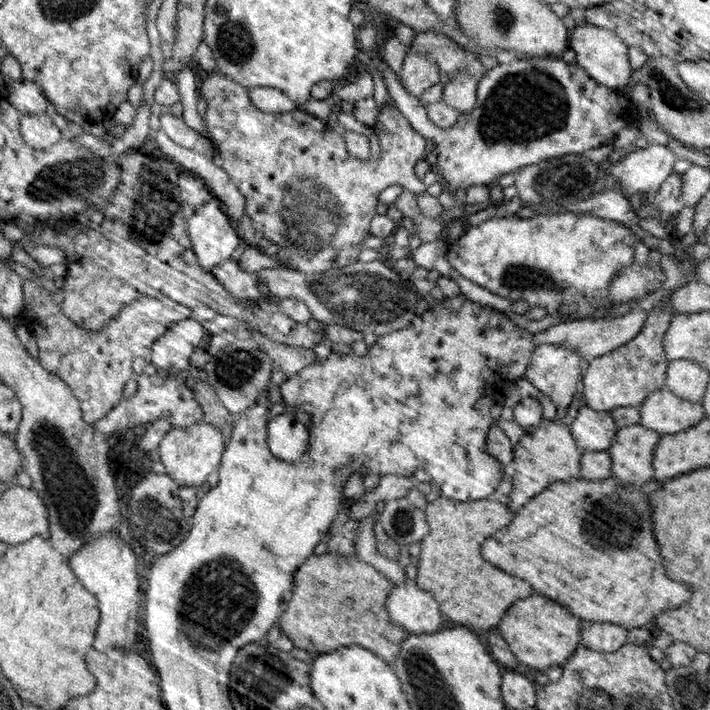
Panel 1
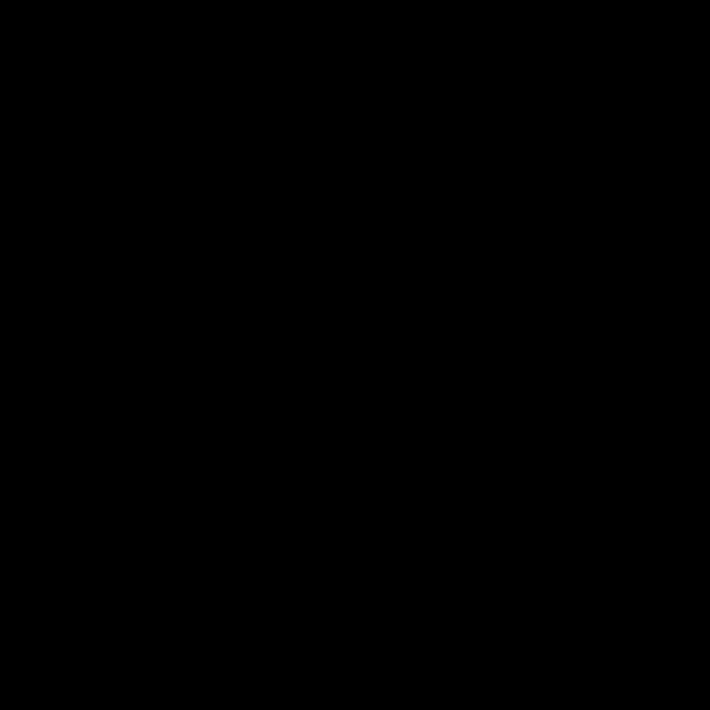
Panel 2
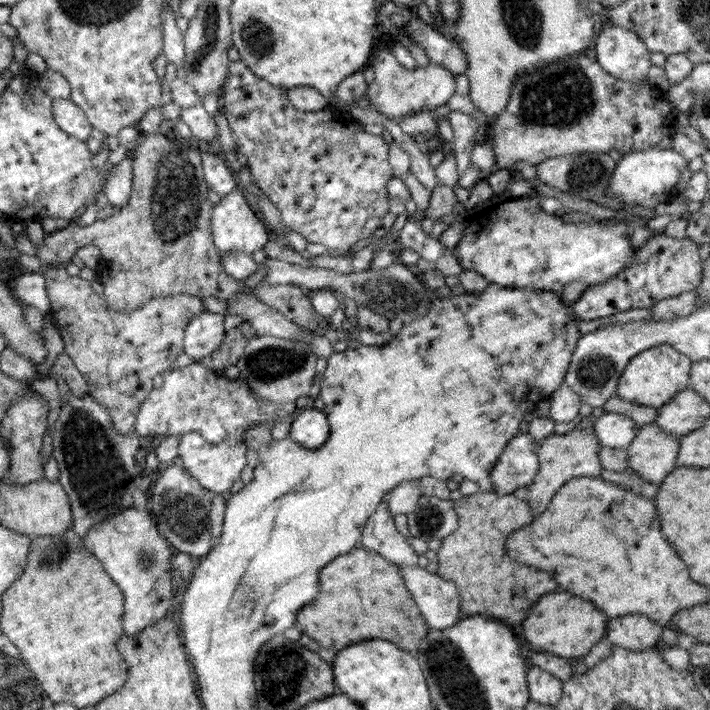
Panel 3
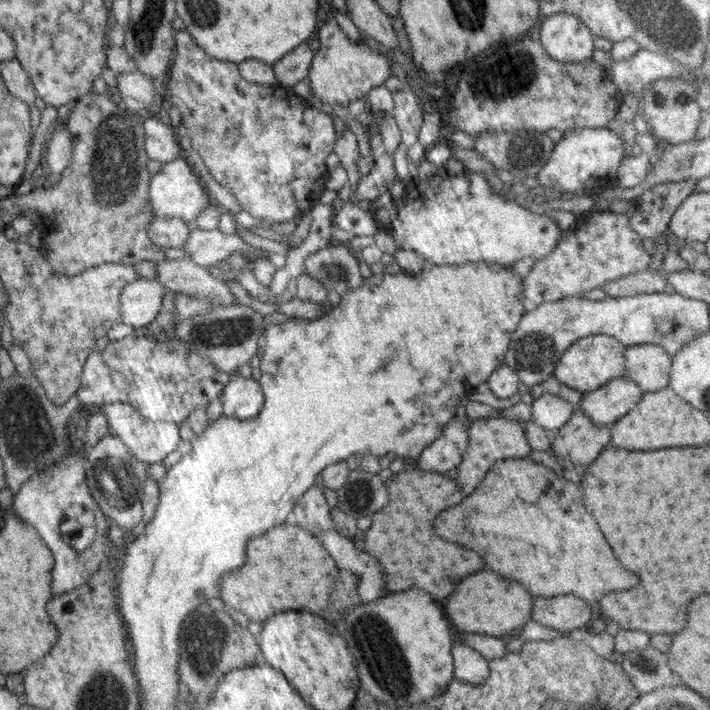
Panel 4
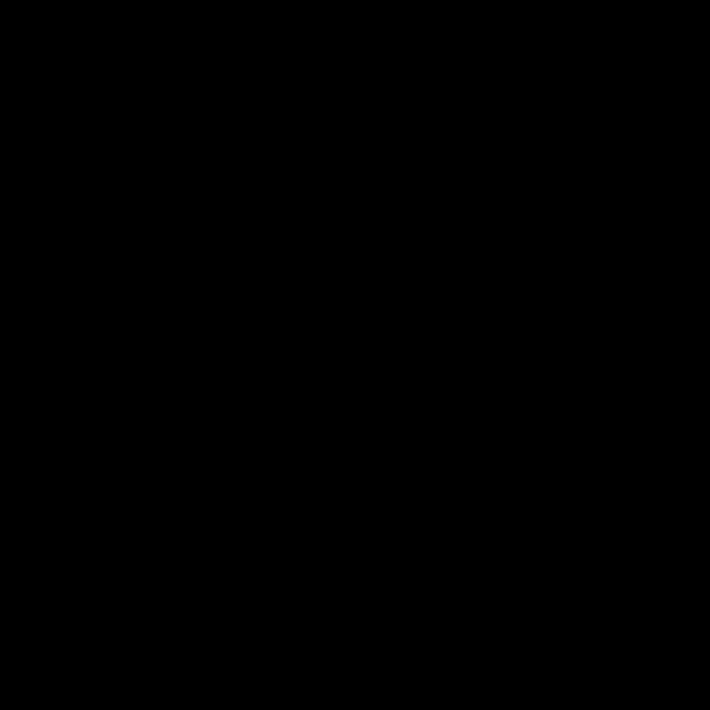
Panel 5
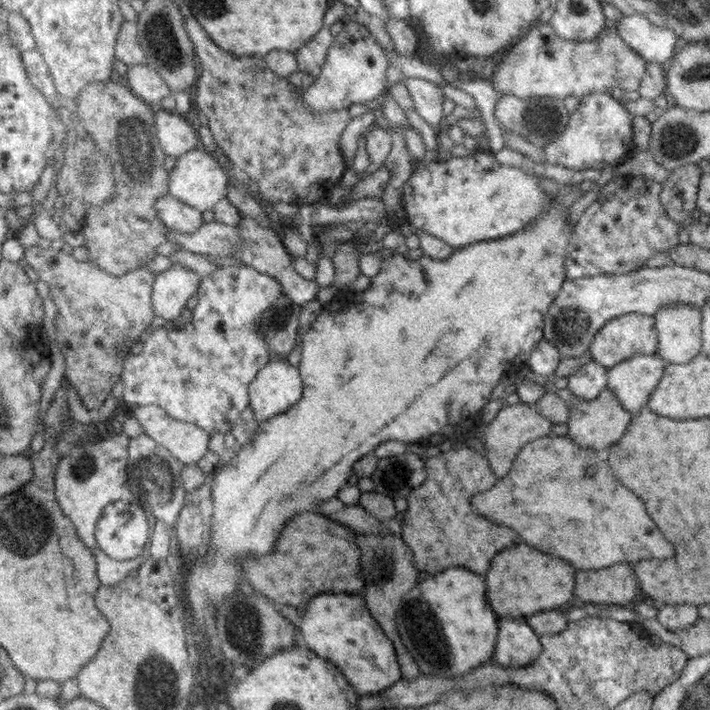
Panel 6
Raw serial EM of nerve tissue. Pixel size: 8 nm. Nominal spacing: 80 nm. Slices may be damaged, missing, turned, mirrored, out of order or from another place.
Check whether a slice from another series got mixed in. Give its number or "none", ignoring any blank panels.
none

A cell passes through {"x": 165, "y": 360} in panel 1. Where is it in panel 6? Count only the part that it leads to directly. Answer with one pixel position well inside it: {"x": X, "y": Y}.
{"x": 172, "y": 288}

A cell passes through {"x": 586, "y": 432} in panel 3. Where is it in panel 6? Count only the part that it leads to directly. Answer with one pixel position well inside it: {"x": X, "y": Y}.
{"x": 515, "y": 426}

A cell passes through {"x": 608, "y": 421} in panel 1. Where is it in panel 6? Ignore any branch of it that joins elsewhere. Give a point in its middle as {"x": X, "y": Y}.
{"x": 586, "y": 383}

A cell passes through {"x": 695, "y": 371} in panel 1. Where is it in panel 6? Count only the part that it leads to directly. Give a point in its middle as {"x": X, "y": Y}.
{"x": 679, "y": 327}

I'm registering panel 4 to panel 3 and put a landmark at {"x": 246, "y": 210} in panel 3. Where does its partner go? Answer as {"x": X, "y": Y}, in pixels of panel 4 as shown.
{"x": 191, "y": 181}

